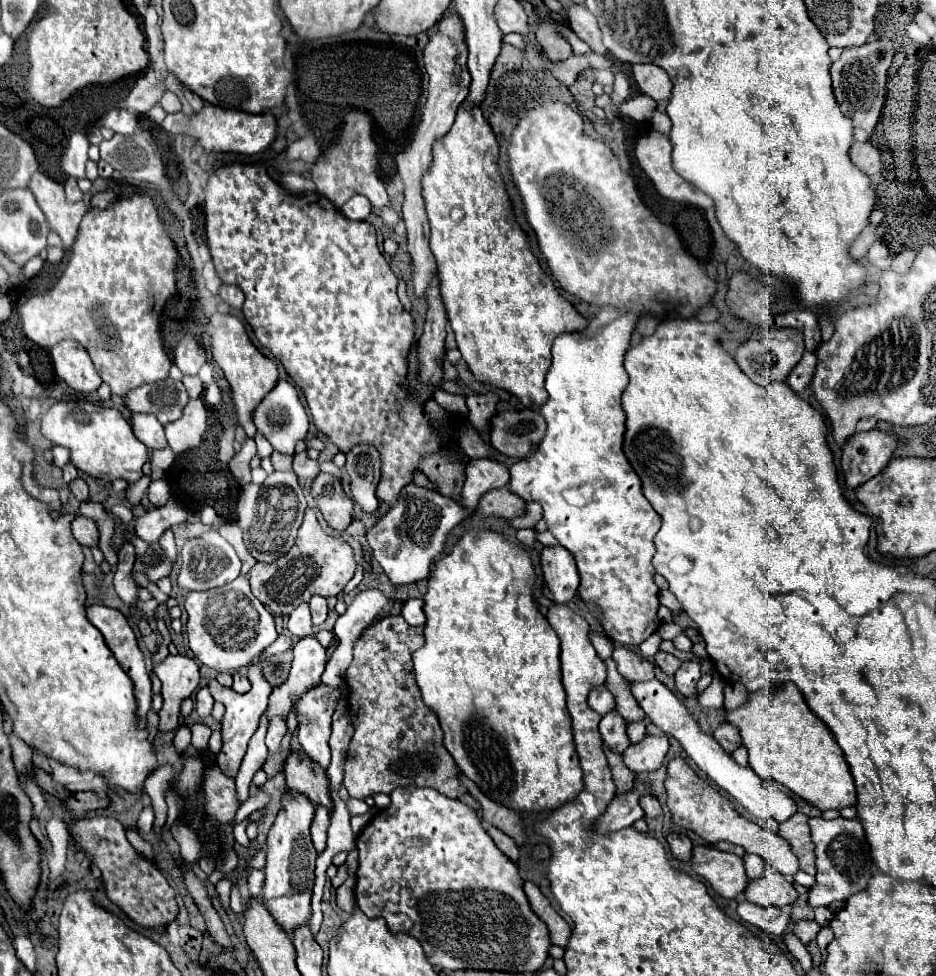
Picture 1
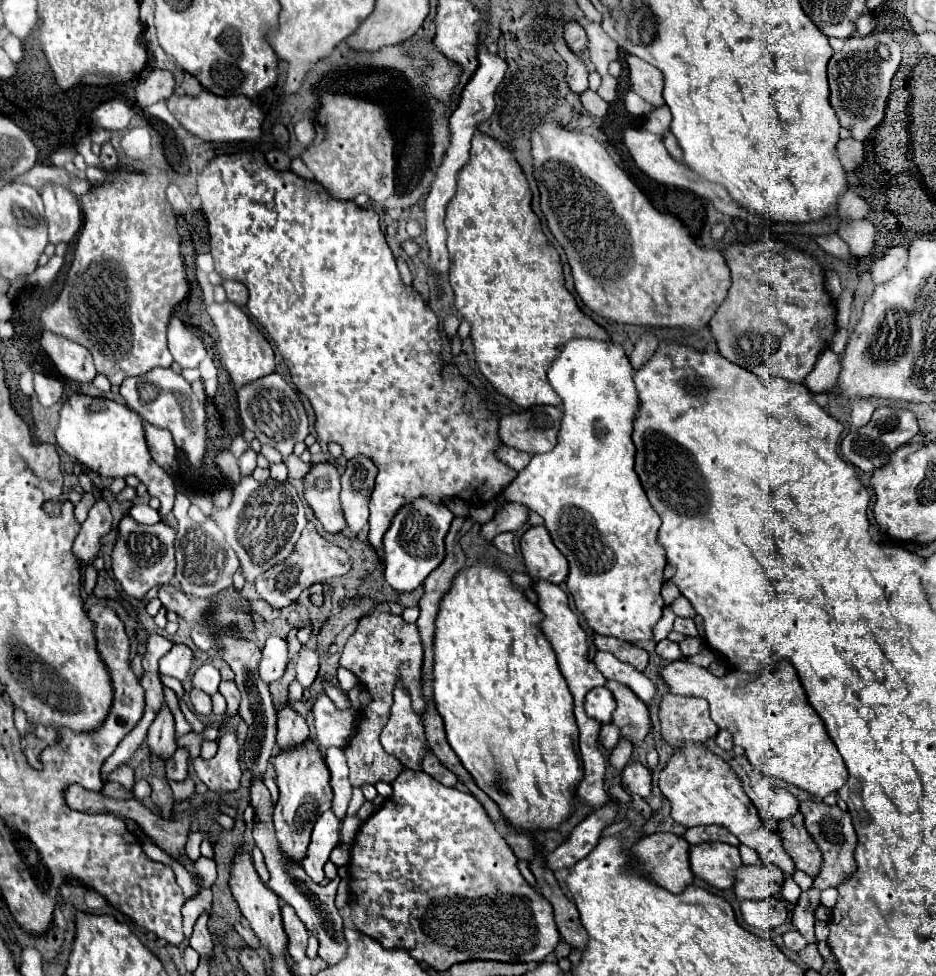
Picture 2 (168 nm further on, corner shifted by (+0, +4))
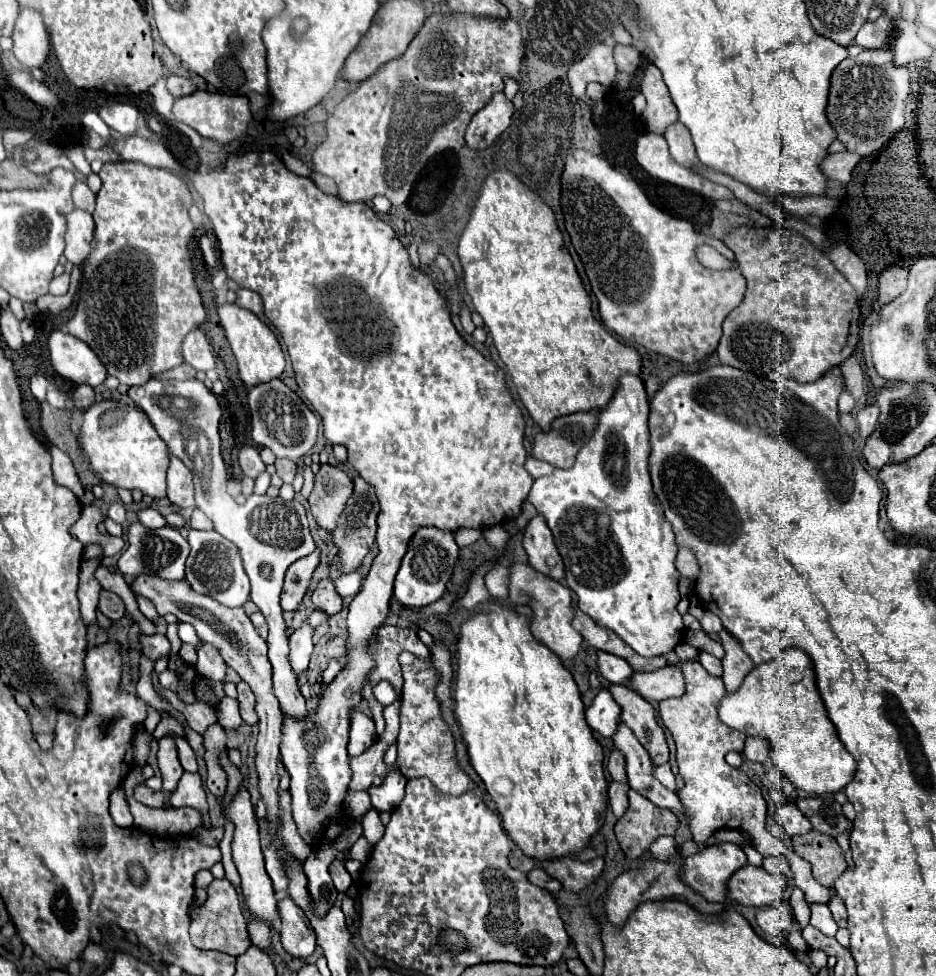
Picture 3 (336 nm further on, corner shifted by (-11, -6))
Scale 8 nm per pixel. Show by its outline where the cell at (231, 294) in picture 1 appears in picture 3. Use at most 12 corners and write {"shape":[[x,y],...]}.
{"shape":[[238,290],[236,304],[262,316],[262,298],[252,290]]}

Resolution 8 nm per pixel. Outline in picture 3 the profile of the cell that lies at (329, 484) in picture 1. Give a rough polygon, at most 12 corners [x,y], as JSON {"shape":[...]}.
{"shape":[[322,464],[308,498],[316,524],[326,532],[350,494],[352,480]]}

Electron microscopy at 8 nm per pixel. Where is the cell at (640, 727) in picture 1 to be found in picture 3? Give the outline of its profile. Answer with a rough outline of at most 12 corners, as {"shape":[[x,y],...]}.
{"shape":[[612,782],[608,800],[616,818],[626,812],[630,786]]}

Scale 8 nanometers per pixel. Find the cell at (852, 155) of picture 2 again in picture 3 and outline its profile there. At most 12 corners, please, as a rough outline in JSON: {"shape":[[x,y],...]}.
{"shape":[[852,152],[828,154],[820,168],[830,180],[850,182],[862,160]]}

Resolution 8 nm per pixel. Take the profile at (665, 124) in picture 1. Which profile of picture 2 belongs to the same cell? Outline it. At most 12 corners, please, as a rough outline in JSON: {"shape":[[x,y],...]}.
{"shape":[[671,132],[665,134],[663,142],[667,152],[675,160],[683,162],[681,148]]}

